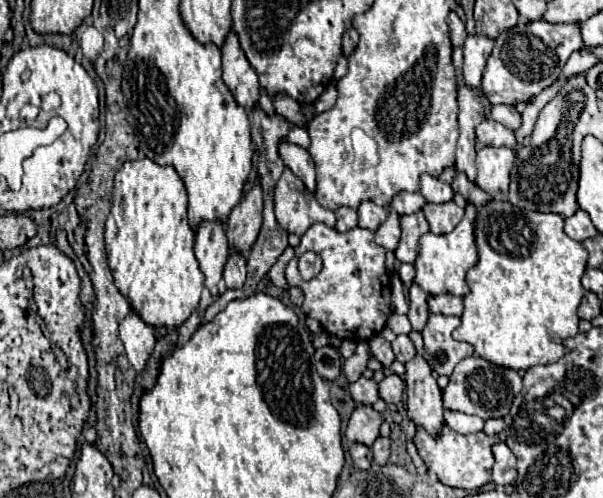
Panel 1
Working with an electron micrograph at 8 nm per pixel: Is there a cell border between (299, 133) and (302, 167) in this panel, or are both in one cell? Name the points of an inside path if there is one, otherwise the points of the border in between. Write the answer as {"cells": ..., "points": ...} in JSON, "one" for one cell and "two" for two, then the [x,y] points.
{"cells":"two","points":[[285,139],[288,140],[289,143],[297,144],[298,146],[302,146],[302,148],[308,149]]}

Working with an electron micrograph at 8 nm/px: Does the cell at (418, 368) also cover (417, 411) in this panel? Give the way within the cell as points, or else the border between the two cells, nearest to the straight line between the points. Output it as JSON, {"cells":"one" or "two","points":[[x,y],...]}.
{"cells":"one","points":[[410,383],[413,399]]}

